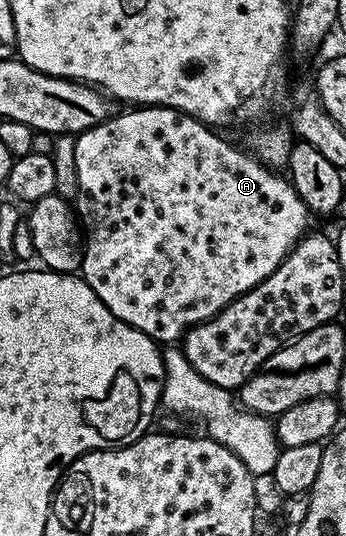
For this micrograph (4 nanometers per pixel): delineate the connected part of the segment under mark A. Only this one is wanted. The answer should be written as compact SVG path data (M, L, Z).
M132 107L129 110L129 113L117 112L108 120L75 134L74 162L78 185L74 212L82 226L84 243L84 262L80 264L79 272L94 291L94 295L98 295L98 299L102 299L102 303L118 319L142 331L157 343L179 342L193 325L209 321L215 313L221 313L234 298L250 291L276 270L278 262L284 261L288 252L309 232L310 210L296 194L296 188L287 176L279 177L275 168L264 165L251 152L243 148L240 150L238 146L223 141L216 134L219 132L215 128L205 125L198 118L181 113L178 109L163 107Z

